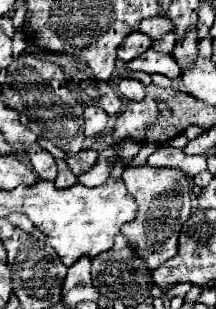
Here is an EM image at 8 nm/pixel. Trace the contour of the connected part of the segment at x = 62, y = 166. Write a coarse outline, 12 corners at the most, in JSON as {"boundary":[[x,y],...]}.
{"boundary":[[58,159],[58,177],[54,185],[66,189],[76,185],[76,177],[70,173],[66,161]]}

